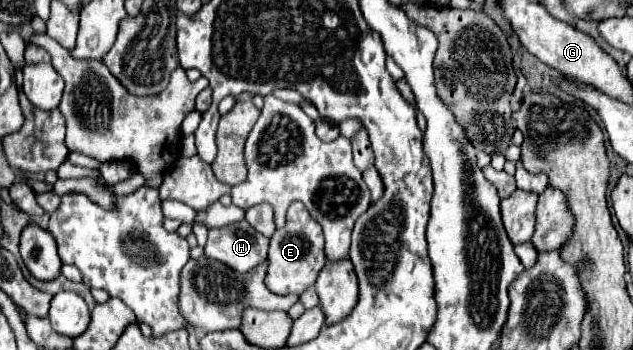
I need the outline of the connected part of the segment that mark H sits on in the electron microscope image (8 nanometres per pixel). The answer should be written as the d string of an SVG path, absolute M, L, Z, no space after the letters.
M246 220L208 230L204 254L238 272L248 272L266 258L268 238L256 232Z

